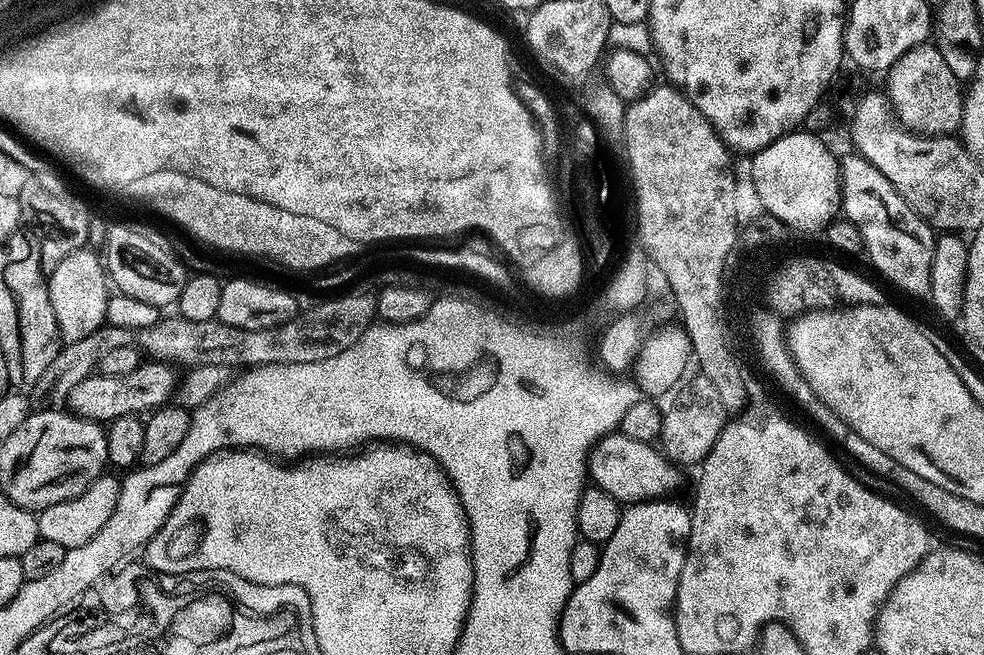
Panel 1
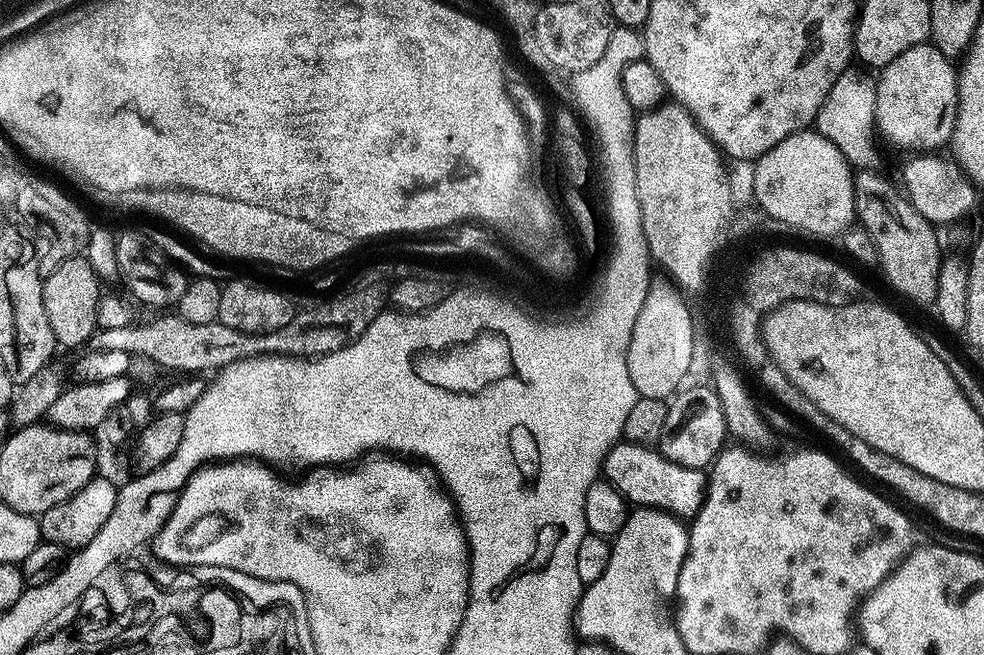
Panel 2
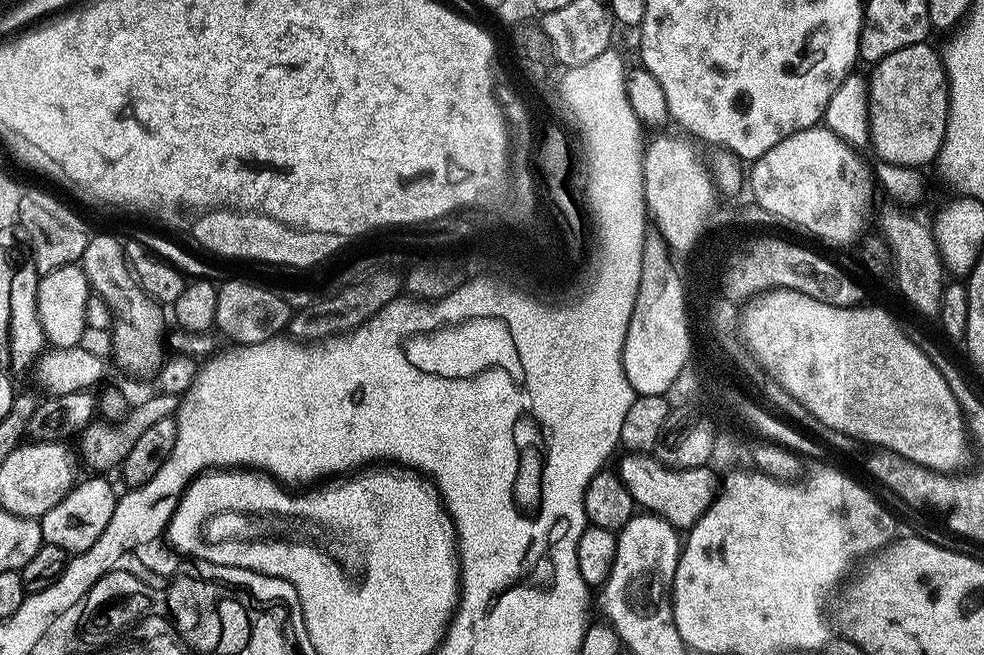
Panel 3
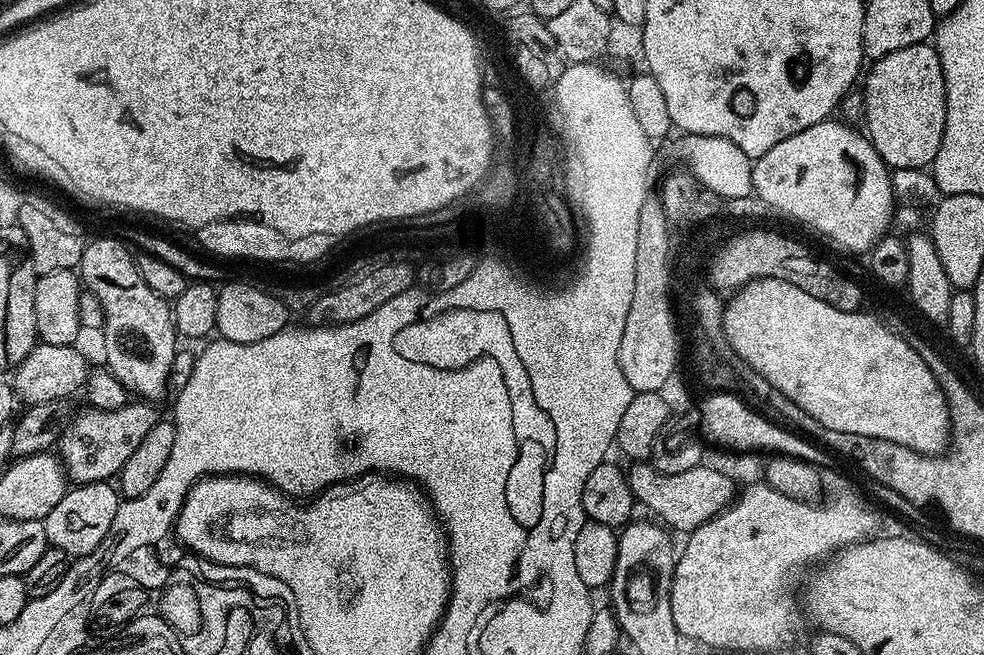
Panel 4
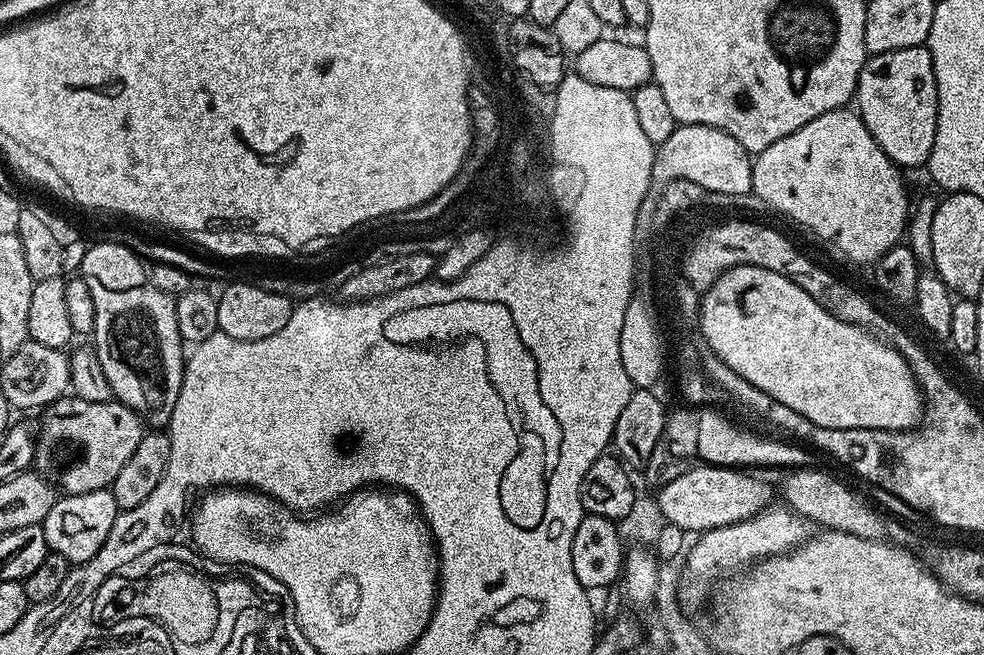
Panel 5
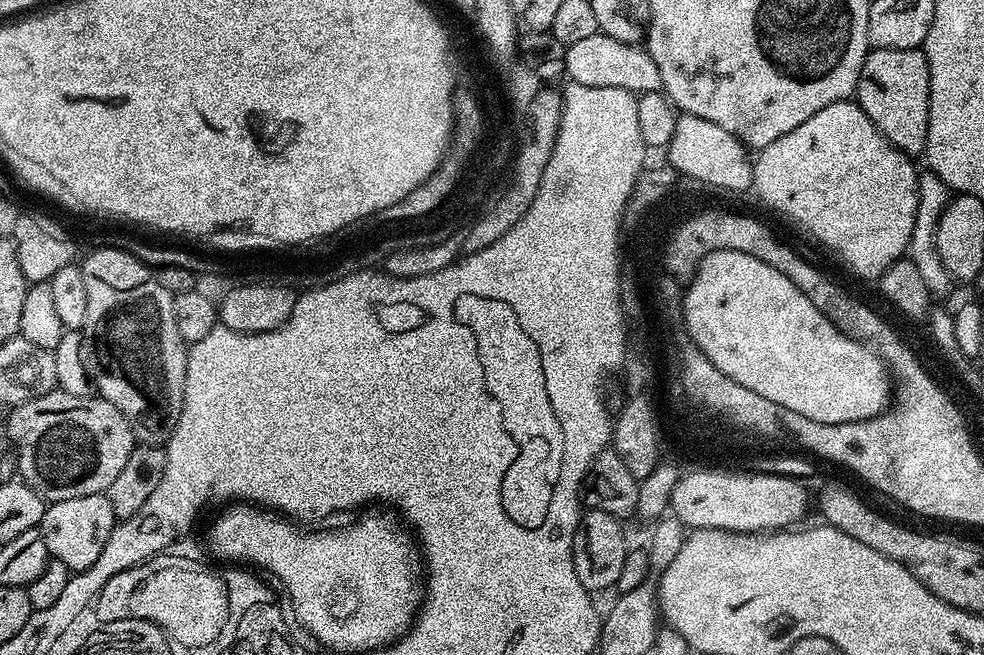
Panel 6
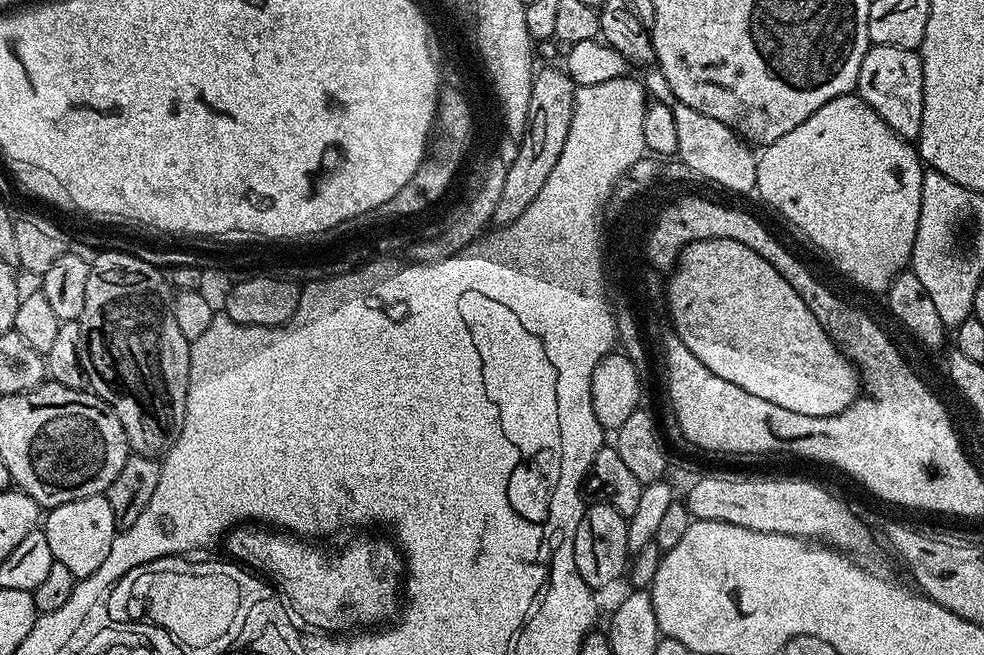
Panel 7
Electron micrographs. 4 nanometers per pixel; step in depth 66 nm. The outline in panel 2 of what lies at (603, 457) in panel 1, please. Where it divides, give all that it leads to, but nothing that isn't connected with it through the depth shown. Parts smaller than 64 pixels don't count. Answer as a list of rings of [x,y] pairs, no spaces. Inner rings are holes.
[[[617,442],[604,454],[602,476],[632,506],[659,508],[681,518],[698,514],[704,501],[706,476],[699,468],[687,468],[670,462],[655,447]]]

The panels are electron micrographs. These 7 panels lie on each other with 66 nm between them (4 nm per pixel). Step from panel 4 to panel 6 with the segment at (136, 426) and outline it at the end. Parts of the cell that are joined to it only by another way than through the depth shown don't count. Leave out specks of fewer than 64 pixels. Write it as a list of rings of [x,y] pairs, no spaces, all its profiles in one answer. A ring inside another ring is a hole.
[[[53,390],[33,400],[15,405],[8,416],[8,436],[18,453],[18,476],[29,484],[46,502],[66,498],[86,498],[90,494],[107,493],[110,482],[118,478],[126,458],[138,441],[128,419],[109,400],[99,394],[79,397],[61,390]]]

